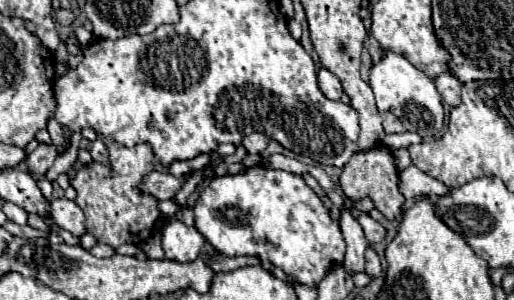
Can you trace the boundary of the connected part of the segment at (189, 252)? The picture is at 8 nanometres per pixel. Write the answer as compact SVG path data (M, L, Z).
M167 221L163 227L165 259L179 263L195 261L203 249L205 237L195 227L187 227L183 221Z

